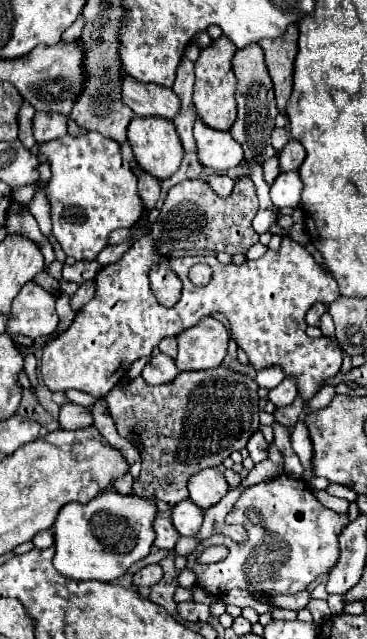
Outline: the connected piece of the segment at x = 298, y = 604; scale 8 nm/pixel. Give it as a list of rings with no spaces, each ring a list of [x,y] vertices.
[[[301,590],[297,594],[291,594],[291,596],[273,596],[271,602],[277,606],[277,608],[287,608],[287,610],[301,610],[307,606],[307,602],[311,600],[309,592],[307,590]]]

